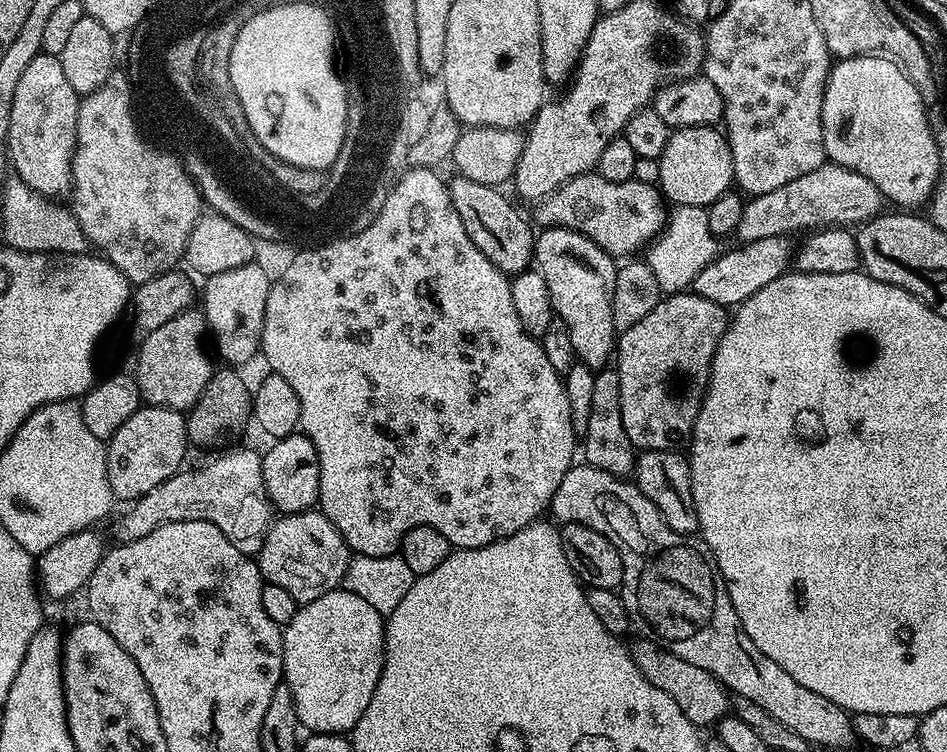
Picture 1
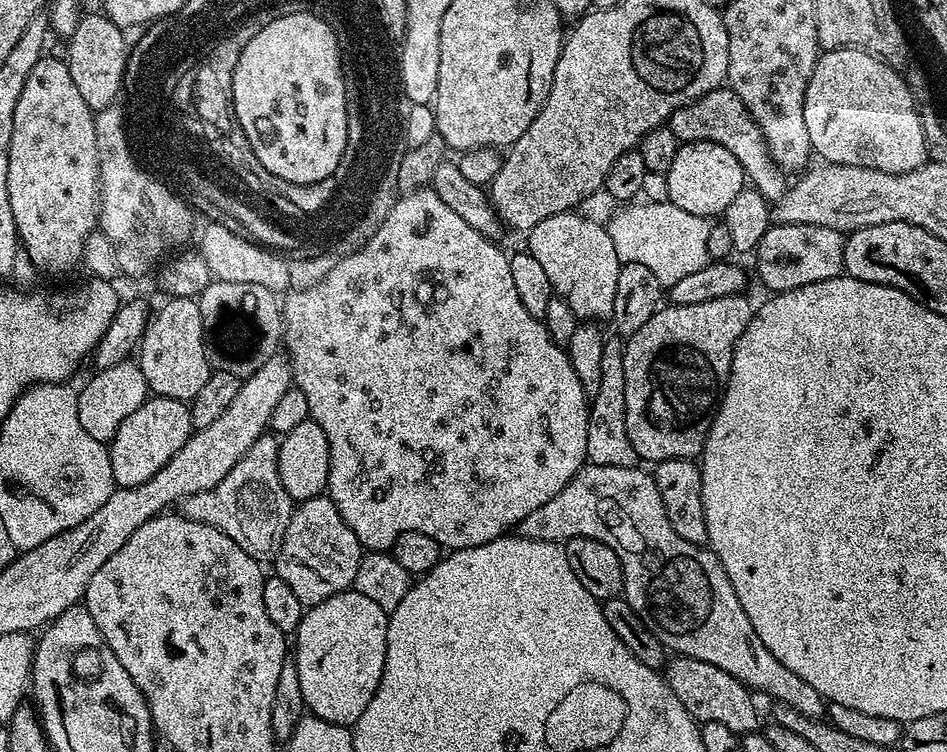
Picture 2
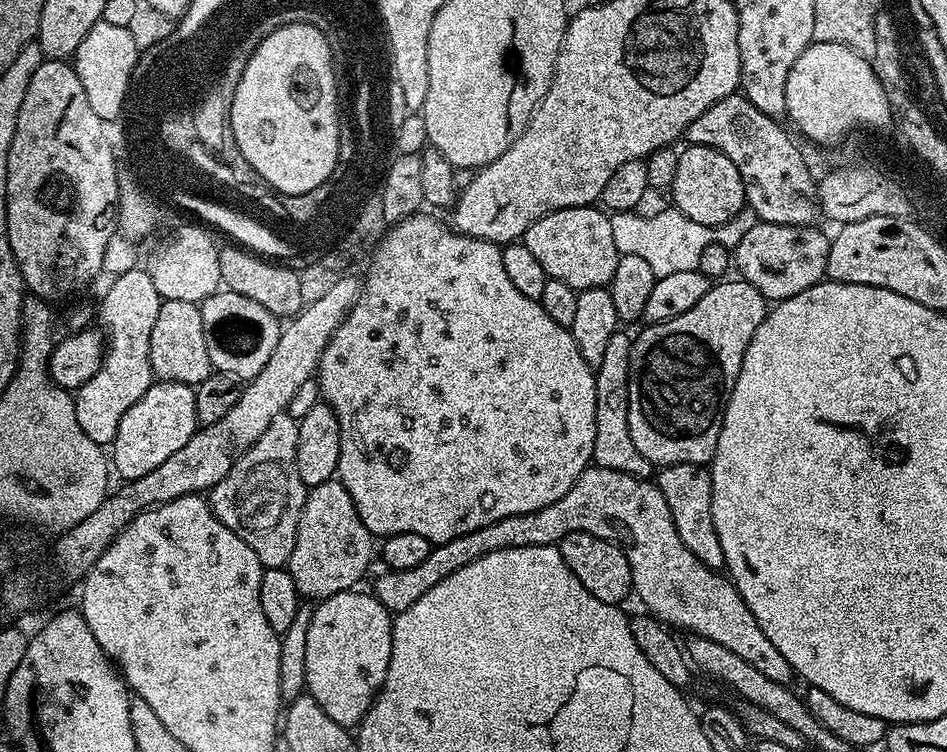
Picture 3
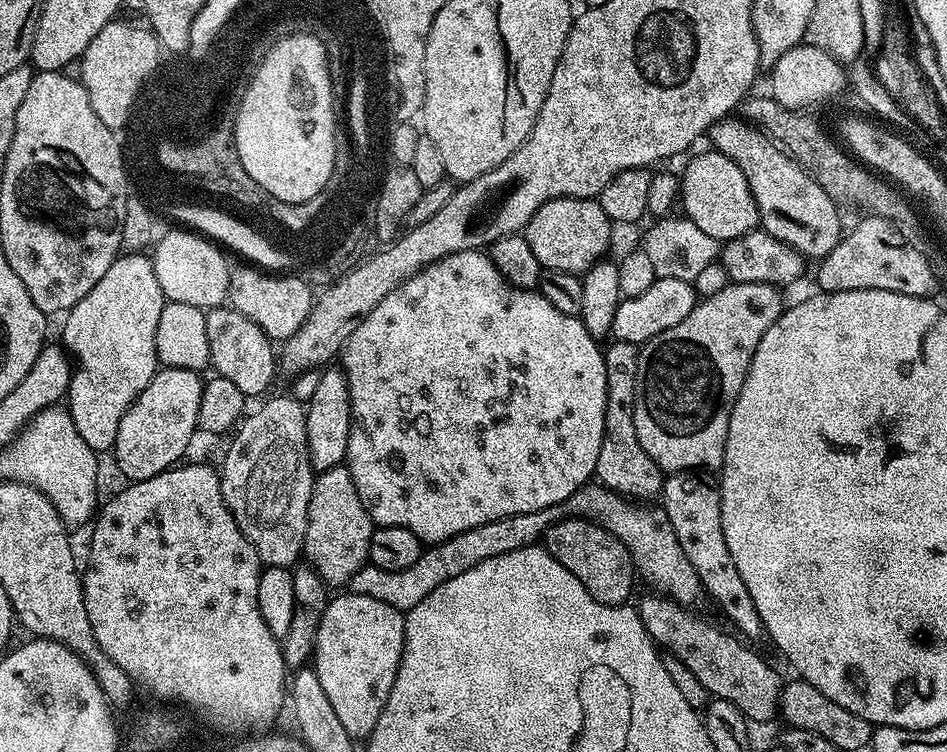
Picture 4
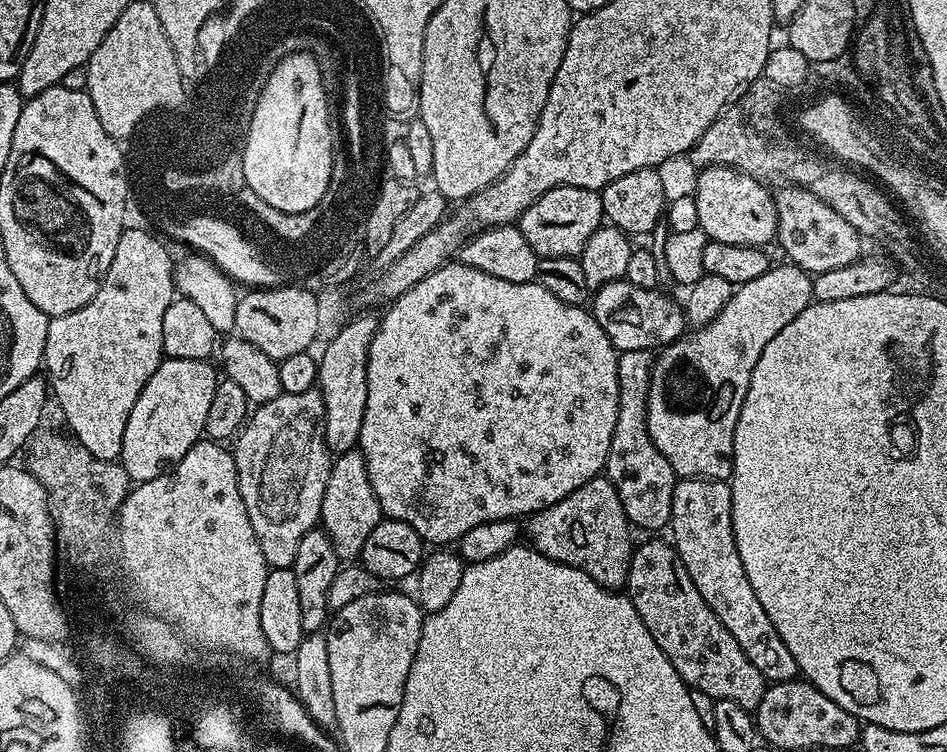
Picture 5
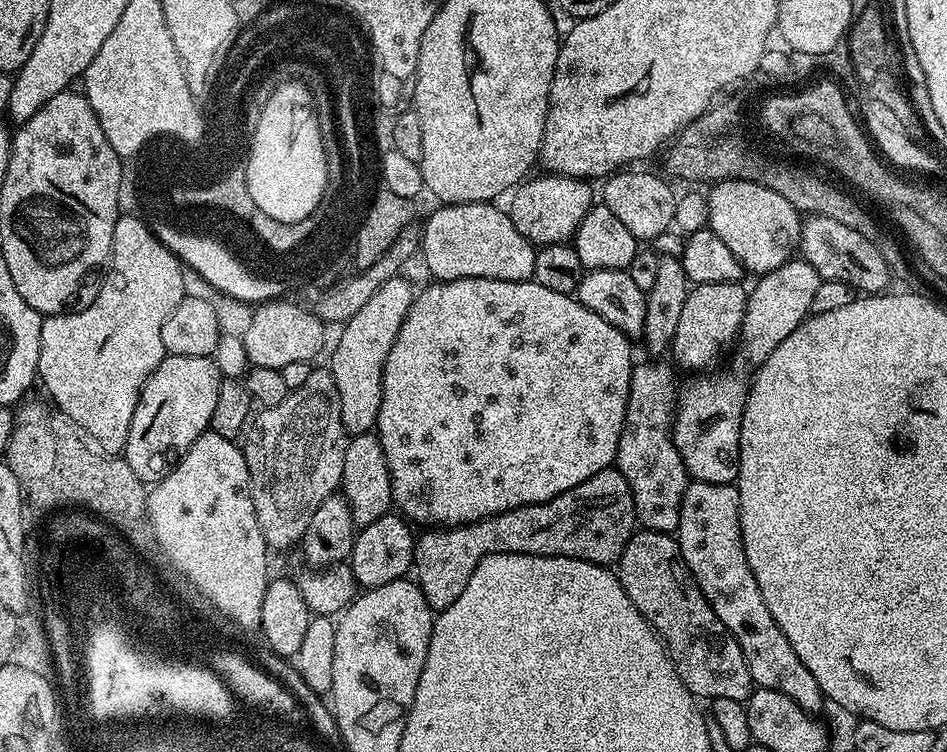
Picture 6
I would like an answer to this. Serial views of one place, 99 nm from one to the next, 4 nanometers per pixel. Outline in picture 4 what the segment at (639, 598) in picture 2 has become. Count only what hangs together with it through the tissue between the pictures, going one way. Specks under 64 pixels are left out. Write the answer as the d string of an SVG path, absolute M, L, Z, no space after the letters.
M599 482L585 484L569 500L546 510L514 514L486 522L482 526L474 526L474 530L462 530L462 534L454 534L454 538L446 538L446 542L425 547L418 562L414 562L414 566L406 566L406 570L382 570L369 562L358 570L358 574L352 576L350 590L354 594L366 594L366 598L378 598L378 602L386 602L386 606L394 606L407 614L414 606L418 606L418 602L422 602L422 598L426 598L426 594L430 594L430 590L438 590L442 582L450 582L450 578L466 574L470 566L478 566L478 562L486 562L486 558L498 558L498 554L510 554L510 550L535 545L551 524L557 524L565 517L592 520L617 536L628 547L639 579L654 587L651 589L671 596L679 604L689 606L695 605L695 600L705 595L694 566L690 566L690 558L686 558L686 550L682 550L678 538L674 538L674 526L670 526L670 518L663 507L649 506L619 496Z

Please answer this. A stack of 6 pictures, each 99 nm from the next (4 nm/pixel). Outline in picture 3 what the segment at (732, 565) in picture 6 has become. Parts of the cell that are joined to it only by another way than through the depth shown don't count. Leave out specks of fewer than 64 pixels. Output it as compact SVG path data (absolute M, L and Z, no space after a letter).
M666 464L655 473L654 483L662 490L666 506L670 506L670 518L674 518L678 538L686 542L686 550L690 550L698 562L717 570L723 569L722 542L718 542L718 530L714 530L711 471L703 464Z

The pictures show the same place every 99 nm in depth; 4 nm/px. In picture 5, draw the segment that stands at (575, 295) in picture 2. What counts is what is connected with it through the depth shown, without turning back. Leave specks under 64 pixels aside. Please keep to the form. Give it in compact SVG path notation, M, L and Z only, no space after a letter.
M558 186L554 190L546 190L542 198L538 198L525 210L518 221L520 233L530 242L540 258L566 258L567 256L579 257L580 251L590 242L590 234L602 227L604 211L602 210L602 198L597 190L586 190L578 186Z

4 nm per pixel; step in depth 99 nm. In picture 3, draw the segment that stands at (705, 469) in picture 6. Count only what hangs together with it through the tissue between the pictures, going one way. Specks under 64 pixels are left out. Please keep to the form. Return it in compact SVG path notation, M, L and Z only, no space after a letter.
M739 278L721 279L713 283L706 294L695 304L686 310L686 314L678 314L678 318L663 320L660 324L648 324L640 333L635 333L632 341L632 353L630 354L630 439L634 446L638 446L642 458L646 458L654 466L666 464L703 464L711 465L714 458L714 450L718 446L718 434L722 430L722 418L726 414L726 406L730 402L730 394L734 390L734 382L738 382L738 370L742 370L742 358L746 354L746 346L750 346L750 338L754 338L754 330L762 326L764 317L770 311L769 301L765 300L762 293L754 290L750 282Z

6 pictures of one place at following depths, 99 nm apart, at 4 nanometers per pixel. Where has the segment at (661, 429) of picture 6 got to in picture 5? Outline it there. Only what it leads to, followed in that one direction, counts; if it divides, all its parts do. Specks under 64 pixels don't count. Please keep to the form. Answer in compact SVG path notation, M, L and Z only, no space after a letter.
M630 350L618 355L618 422L614 422L614 434L604 463L604 472L614 490L618 490L629 525L636 530L645 528L648 534L659 533L656 532L659 528L667 529L671 525L674 486L678 479L648 433L646 410L653 359L649 350Z

